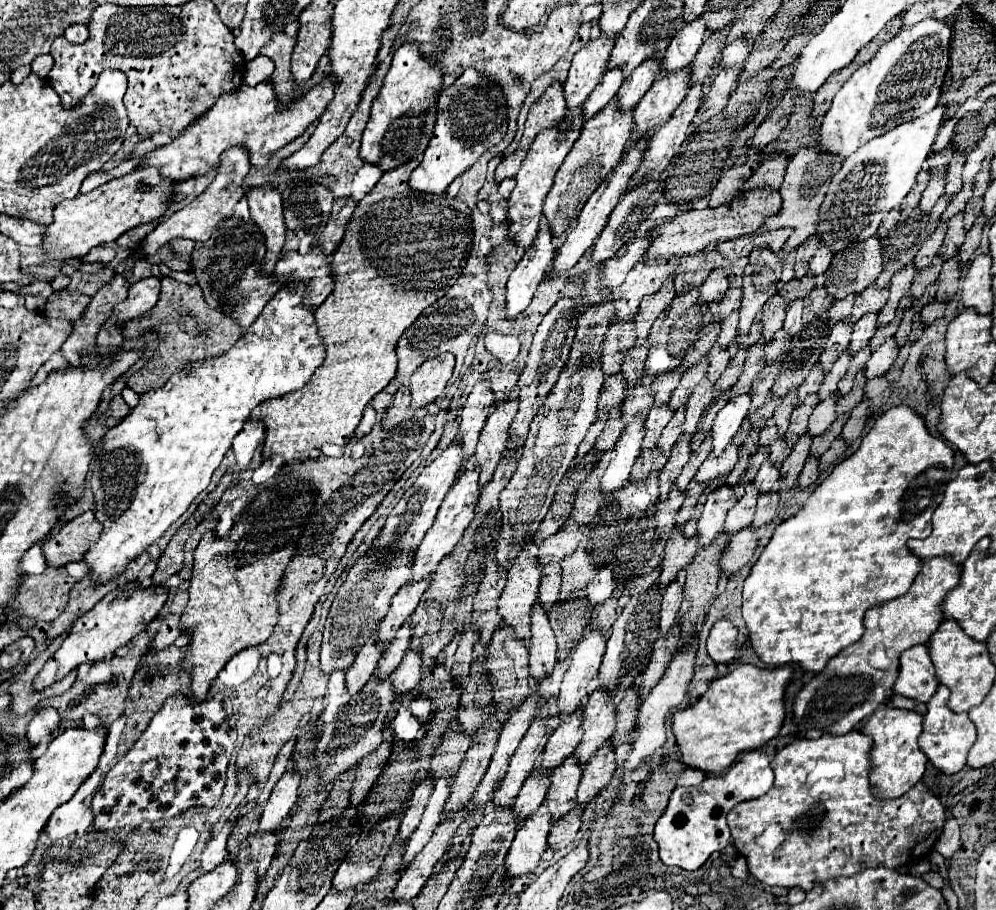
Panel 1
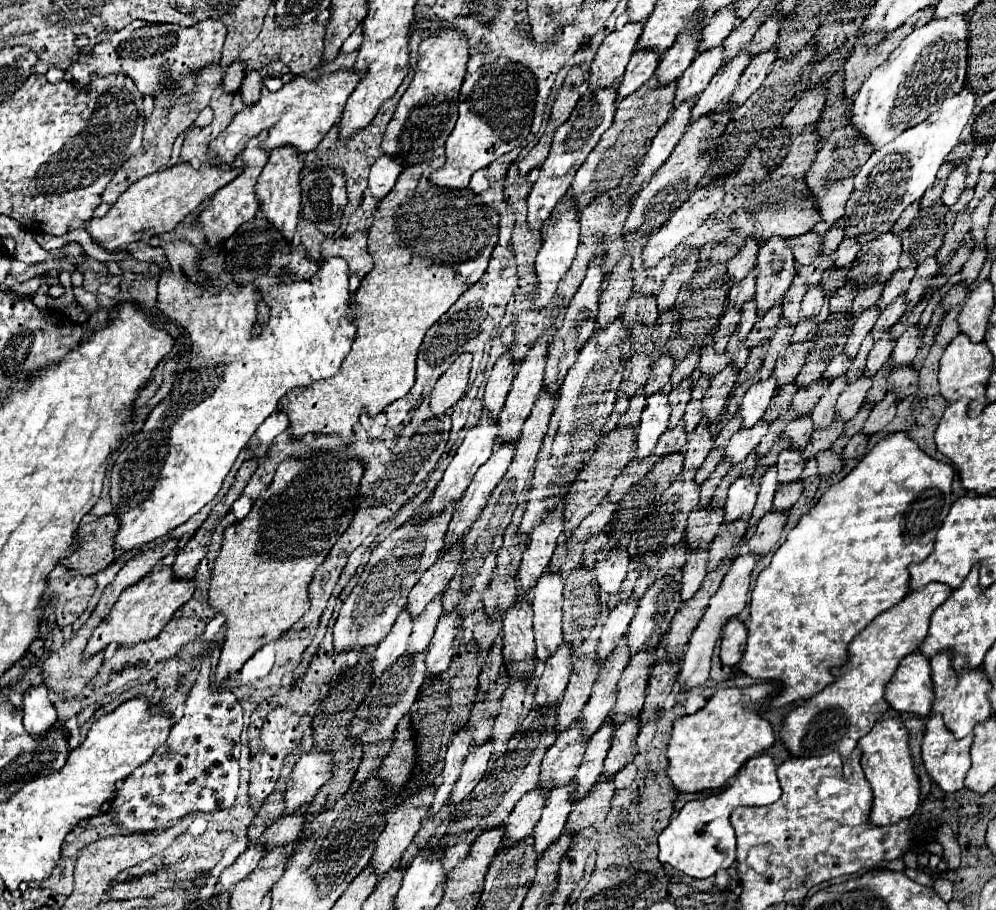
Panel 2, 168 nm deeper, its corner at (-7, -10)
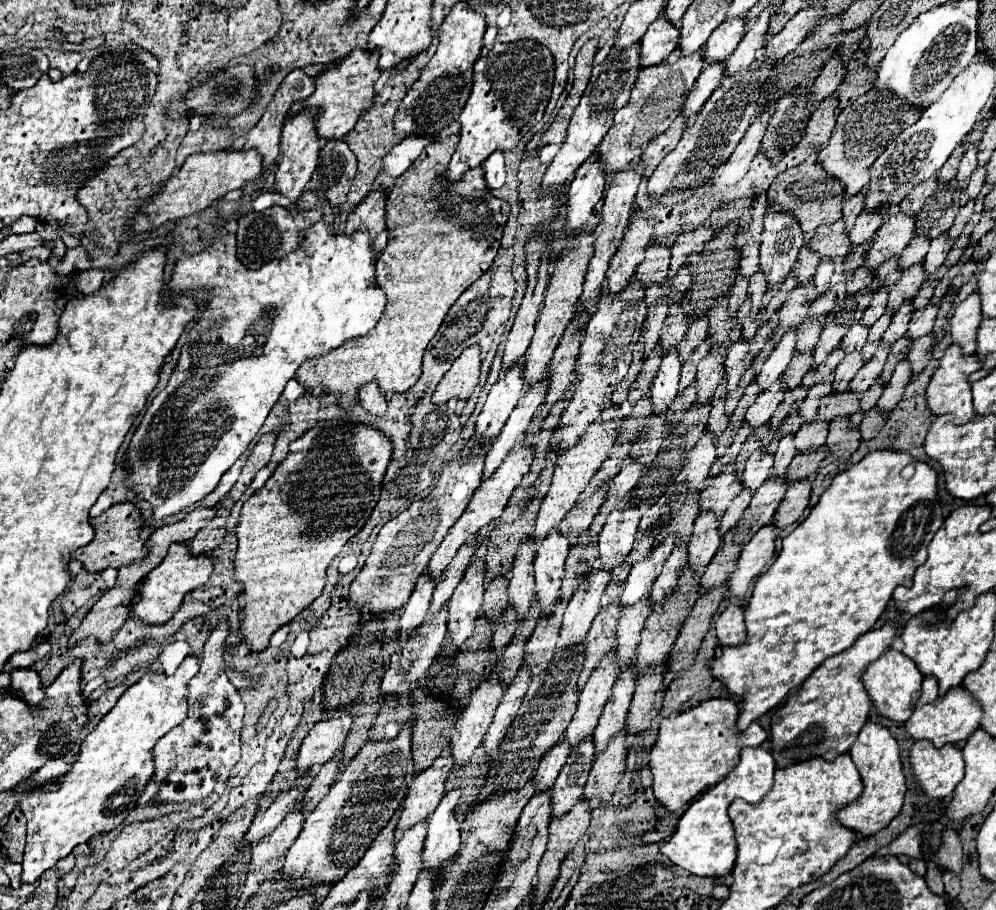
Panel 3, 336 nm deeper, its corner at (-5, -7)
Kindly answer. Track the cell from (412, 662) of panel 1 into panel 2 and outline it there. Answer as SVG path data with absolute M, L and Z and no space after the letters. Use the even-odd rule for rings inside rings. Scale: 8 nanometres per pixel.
M452 611L448 615L442 615L434 637L426 649L426 669L428 677L440 675L442 671L448 669L450 659L454 655L454 645L458 643L458 633L460 633L460 621L458 621L458 611Z

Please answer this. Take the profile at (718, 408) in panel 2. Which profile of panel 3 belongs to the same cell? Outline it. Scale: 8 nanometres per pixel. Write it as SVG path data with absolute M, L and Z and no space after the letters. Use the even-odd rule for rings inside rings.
M740 340L732 344L728 358L726 358L726 380L728 380L728 392L732 392L738 386L740 376L746 372L746 368L752 364L752 356L748 350L748 342Z

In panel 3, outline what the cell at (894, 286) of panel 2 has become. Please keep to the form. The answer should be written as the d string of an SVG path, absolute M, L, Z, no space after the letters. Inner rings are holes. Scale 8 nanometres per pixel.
M916 234L916 236L910 240L910 244L904 248L904 252L900 254L900 260L898 260L900 266L906 270L906 268L918 264L918 262L926 256L928 246L930 246L930 238L924 236L924 234Z

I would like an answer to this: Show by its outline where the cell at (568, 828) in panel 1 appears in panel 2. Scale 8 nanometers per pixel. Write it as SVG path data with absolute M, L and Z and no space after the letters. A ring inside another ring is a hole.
M602 777L594 785L594 791L578 803L578 807L572 807L566 829L570 833L580 833L582 829L594 825L598 819L606 819L606 813L610 811L610 801L614 797L614 783L602 783Z

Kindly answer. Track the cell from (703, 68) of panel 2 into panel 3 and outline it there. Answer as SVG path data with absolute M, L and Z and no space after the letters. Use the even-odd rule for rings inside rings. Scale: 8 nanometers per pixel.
M732 18L726 20L724 24L720 24L720 28L716 28L716 32L712 32L708 44L702 48L706 62L716 62L716 60L724 60L728 58L738 42L744 38L746 34L746 20L744 18Z

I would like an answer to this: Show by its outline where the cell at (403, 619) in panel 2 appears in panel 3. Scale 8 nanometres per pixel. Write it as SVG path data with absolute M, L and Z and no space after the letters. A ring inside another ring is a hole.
M428 572L422 574L420 580L416 582L416 588L414 588L408 604L404 606L402 616L400 616L400 634L412 632L426 618L426 612L430 608L430 600L432 600L434 588L436 588L434 578Z

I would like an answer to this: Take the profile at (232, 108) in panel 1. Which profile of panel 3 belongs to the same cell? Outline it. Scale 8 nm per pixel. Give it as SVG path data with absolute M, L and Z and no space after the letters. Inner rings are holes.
M352 50L352 54L344 60L338 62L338 66L330 66L324 74L320 74L316 78L316 90L312 96L308 96L302 102L296 102L290 110L290 114L300 112L302 108L318 108L318 120L316 120L316 128L318 128L318 136L332 140L336 136L344 138L358 122L358 118L372 108L374 104L374 84L380 78L380 68L378 68L378 52L368 52L368 50Z

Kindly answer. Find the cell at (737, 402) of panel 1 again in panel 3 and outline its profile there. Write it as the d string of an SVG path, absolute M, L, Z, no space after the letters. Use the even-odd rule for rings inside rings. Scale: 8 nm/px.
M796 328L786 330L786 334L782 336L782 340L778 342L778 346L772 350L770 358L764 362L756 382L760 388L768 388L772 382L776 382L780 378L780 374L788 368L792 356L796 350Z

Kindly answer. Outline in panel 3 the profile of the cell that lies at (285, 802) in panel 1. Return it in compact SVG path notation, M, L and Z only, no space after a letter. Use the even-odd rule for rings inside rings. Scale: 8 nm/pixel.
M336 710L330 716L324 716L304 738L298 754L298 774L302 776L308 770L320 768L328 762L344 744L352 724L352 714Z

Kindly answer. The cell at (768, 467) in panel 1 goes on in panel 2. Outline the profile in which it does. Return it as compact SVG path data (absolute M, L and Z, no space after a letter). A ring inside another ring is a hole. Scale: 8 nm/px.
M784 449L784 451L780 453L780 457L778 457L778 463L776 463L778 483L784 485L784 483L798 481L804 465L806 465L806 461L804 461L802 453L792 451L792 449Z

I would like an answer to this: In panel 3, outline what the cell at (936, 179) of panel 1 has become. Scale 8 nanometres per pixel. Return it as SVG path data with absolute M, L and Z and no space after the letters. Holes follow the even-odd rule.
M968 146L966 154L962 156L962 162L960 162L960 168L958 168L958 174L956 174L956 180L960 182L960 186L962 186L962 188L966 188L966 186L968 186L970 176L972 176L972 172L974 172L974 170L976 170L976 166L978 166L976 152L978 152L978 148L976 148L976 146Z

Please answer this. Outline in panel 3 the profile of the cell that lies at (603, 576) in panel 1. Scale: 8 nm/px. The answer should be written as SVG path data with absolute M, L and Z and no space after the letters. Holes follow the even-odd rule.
M624 508L624 510L614 510L602 532L600 532L600 560L602 564L608 564L610 570L628 556L634 544L634 536L638 530L640 514L636 508Z

